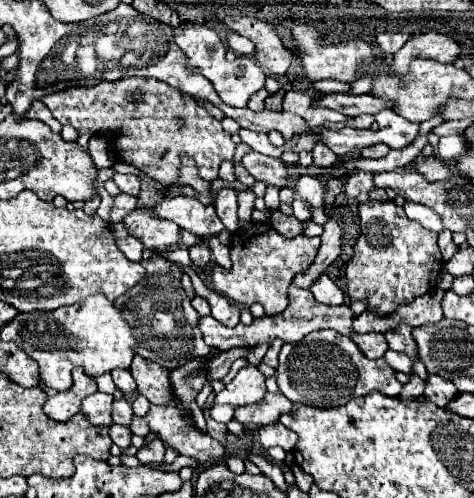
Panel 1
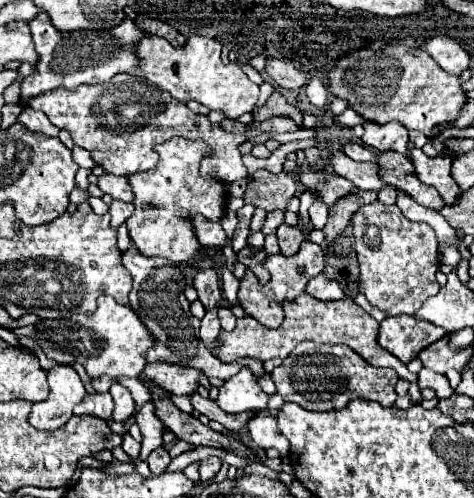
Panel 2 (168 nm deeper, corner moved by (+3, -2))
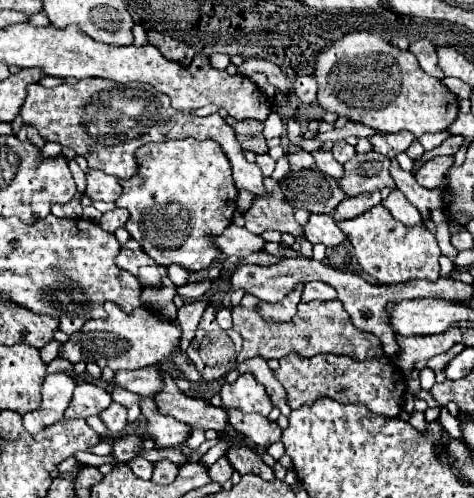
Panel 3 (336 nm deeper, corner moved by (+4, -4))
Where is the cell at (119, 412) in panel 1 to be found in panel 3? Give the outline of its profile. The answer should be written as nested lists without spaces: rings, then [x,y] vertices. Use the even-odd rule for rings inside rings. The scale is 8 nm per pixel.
[[[79,384],[73,392],[73,400],[65,412],[67,418],[89,418],[93,414],[103,412],[111,404],[111,396],[107,390],[95,384]]]

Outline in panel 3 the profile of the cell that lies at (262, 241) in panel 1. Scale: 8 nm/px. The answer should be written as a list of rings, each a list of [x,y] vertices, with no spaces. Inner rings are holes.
[[[295,288],[295,292],[291,292],[291,296],[285,296],[283,300],[279,300],[275,304],[261,302],[261,300],[255,300],[255,296],[245,294],[241,300],[241,306],[259,312],[259,316],[263,316],[265,320],[289,322],[297,314],[297,304],[301,302],[301,290],[303,288]]]

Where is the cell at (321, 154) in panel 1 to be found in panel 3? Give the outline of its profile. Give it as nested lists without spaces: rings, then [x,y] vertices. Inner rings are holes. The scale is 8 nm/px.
[[[305,150],[291,152],[291,154],[287,154],[287,158],[289,158],[291,166],[297,166],[297,168],[311,168],[315,164],[313,156],[309,152],[305,152]]]

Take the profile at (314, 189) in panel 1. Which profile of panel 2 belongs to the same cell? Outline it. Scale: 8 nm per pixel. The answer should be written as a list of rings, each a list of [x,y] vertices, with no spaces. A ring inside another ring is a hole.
[[[314,200],[314,204],[310,206],[310,222],[314,230],[322,230],[326,226],[328,220],[328,206],[324,206],[324,202]]]

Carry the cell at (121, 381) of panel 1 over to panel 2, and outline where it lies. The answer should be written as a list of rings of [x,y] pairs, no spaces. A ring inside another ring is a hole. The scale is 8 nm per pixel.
[[[114,382],[112,388],[110,388],[110,394],[112,394],[114,404],[116,404],[114,412],[112,412],[112,420],[114,422],[126,422],[130,416],[134,416],[136,404],[134,404],[130,392],[124,386],[120,386],[120,384]]]

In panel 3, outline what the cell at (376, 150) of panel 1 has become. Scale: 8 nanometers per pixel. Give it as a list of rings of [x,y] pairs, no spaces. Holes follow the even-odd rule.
[[[339,140],[339,142],[335,142],[335,146],[333,146],[333,156],[335,156],[335,160],[339,160],[341,164],[345,164],[347,160],[351,160],[357,152],[355,152],[355,148],[351,146],[351,144],[347,144],[345,140]]]

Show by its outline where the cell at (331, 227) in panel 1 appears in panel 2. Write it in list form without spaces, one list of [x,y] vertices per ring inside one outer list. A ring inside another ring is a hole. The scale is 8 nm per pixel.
[[[356,190],[344,198],[340,198],[332,208],[330,208],[330,216],[328,216],[328,226],[324,228],[324,236],[326,242],[332,242],[348,224],[352,214],[364,206],[364,204],[372,204],[376,200],[376,192],[364,192],[364,190]]]

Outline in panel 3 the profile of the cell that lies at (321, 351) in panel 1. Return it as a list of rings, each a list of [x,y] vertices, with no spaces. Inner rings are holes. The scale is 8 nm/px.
[[[291,354],[281,358],[281,366],[275,370],[275,378],[283,384],[287,392],[287,404],[295,410],[299,406],[311,406],[319,398],[331,398],[339,404],[361,404],[375,414],[399,416],[403,410],[403,394],[407,392],[407,382],[403,372],[393,364],[393,360],[363,360],[357,362],[351,356],[317,354],[311,358]]]

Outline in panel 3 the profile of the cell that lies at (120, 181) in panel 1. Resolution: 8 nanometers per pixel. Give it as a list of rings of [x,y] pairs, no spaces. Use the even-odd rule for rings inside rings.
[[[89,170],[87,172],[87,190],[85,194],[91,200],[105,200],[105,202],[115,202],[121,192],[121,184],[115,176],[105,174],[101,170]]]

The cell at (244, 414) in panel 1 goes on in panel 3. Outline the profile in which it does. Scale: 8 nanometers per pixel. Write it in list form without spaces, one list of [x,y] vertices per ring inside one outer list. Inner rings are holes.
[[[163,374],[165,388],[153,396],[155,404],[159,406],[159,412],[177,418],[179,422],[185,422],[193,428],[203,428],[203,430],[225,430],[227,424],[227,412],[221,406],[207,404],[205,400],[187,396],[175,386],[175,380],[167,374]]]

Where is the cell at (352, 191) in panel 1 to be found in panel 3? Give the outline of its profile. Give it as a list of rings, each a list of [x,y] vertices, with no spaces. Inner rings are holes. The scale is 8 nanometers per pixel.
[[[291,170],[281,180],[281,190],[293,208],[303,208],[315,214],[333,214],[345,198],[337,180],[323,176],[319,170]]]

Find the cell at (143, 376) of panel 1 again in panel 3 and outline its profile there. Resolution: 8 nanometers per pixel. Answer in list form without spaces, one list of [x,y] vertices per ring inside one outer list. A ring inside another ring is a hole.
[[[231,444],[229,450],[225,452],[227,460],[233,464],[233,468],[239,474],[257,474],[265,480],[273,480],[273,470],[261,460],[261,456],[257,452],[253,452],[249,446],[243,444]]]

